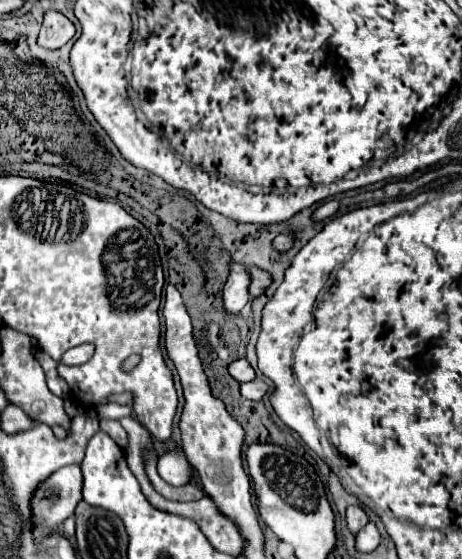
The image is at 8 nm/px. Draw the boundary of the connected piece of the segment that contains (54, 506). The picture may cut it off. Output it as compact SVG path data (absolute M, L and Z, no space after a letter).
M66 465L50 475L48 483L36 491L34 499L34 535L46 537L58 525L74 515L76 503L82 499L82 469L80 465Z

